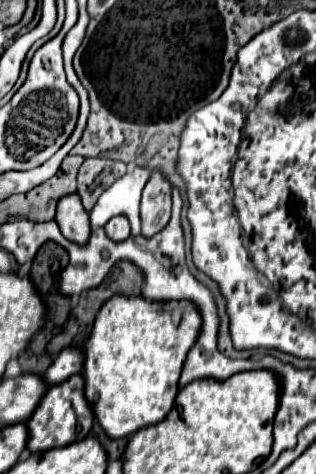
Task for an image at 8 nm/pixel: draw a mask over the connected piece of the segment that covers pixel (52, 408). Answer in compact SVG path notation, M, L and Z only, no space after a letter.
M73 375L71 379L49 387L45 391L45 395L41 397L33 415L27 419L27 427L29 427L27 449L31 453L71 445L75 441L85 439L89 435L91 427L93 427L93 413L89 409L89 403L85 399L85 395L83 395L83 377Z

